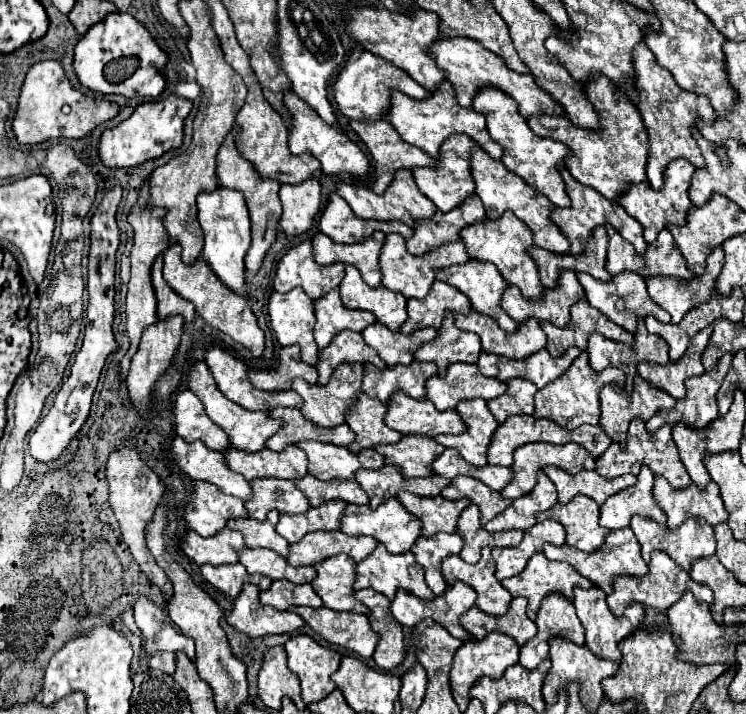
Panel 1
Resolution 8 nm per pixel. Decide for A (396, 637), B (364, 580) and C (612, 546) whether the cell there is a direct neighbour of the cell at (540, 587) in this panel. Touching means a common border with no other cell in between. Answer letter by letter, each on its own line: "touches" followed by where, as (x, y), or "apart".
A: apart
B: apart
C: touches (570, 564)

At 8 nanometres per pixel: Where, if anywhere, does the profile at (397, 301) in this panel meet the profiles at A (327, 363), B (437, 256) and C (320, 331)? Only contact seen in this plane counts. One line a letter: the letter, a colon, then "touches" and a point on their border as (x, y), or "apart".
A: apart
B: touches (395, 291)
C: touches (353, 308)

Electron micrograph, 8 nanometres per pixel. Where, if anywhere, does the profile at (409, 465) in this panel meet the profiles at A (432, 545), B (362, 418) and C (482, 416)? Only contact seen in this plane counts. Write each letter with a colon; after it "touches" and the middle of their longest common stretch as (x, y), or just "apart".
A: apart
B: touches (388, 443)
C: touches (439, 443)

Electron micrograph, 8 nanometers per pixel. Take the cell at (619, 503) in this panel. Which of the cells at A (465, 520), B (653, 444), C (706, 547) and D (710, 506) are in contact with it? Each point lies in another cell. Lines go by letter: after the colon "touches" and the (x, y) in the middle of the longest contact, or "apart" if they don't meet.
A: apart
B: touches (648, 468)
C: touches (647, 517)
D: touches (657, 502)

